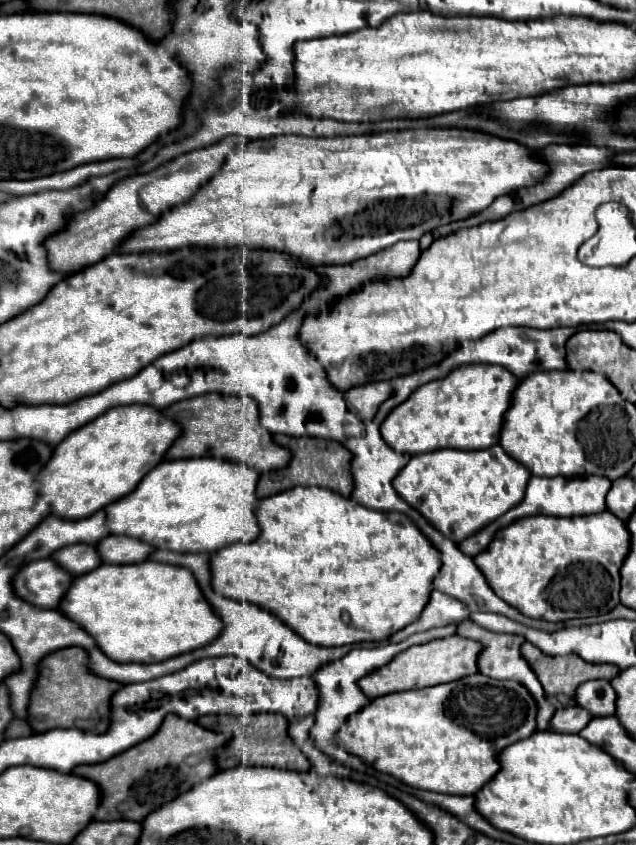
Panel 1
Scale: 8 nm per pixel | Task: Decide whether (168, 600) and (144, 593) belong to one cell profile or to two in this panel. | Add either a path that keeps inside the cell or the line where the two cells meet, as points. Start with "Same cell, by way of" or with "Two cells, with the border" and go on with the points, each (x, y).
Same cell, by way of (153, 605)

